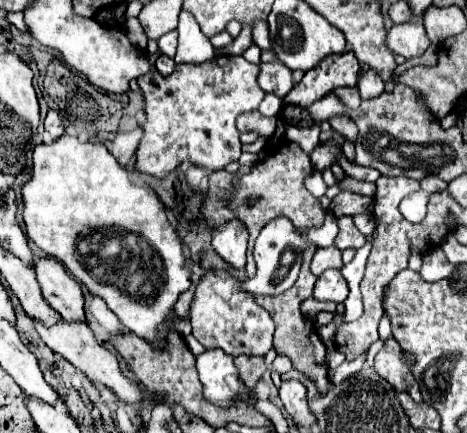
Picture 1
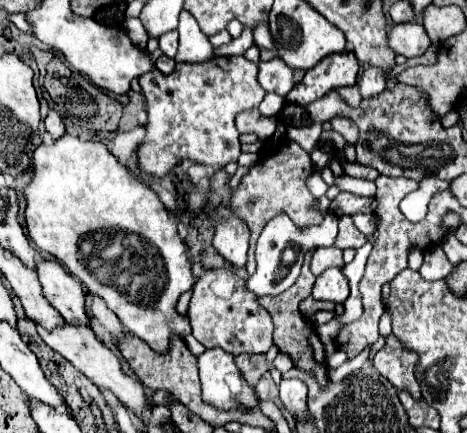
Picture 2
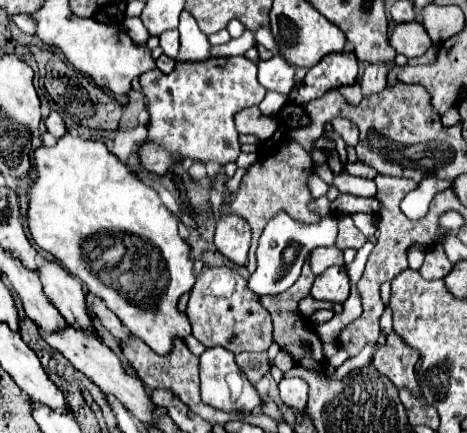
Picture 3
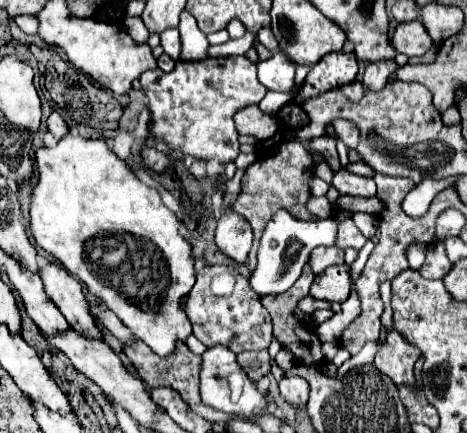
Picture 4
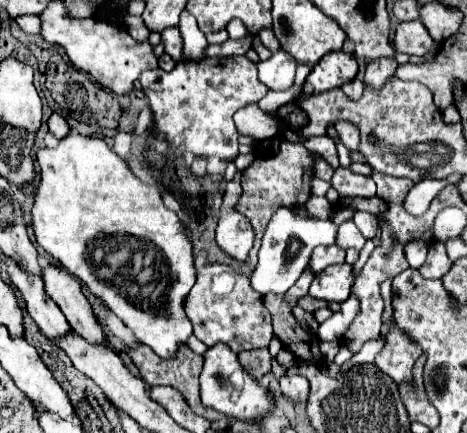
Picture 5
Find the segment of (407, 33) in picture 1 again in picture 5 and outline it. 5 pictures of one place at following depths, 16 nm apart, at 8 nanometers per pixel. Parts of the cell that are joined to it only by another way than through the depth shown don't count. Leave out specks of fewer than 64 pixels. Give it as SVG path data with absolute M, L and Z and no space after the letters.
M420 20L402 22L394 36L394 48L408 56L420 56L438 50L438 42L428 34L426 26Z

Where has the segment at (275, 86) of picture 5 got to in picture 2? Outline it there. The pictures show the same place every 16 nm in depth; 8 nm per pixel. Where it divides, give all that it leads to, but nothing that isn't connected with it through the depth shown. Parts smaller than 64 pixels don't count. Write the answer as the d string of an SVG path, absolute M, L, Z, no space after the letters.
M278 56L268 62L260 62L258 70L258 82L266 92L288 94L294 88L294 68L288 68L288 64Z

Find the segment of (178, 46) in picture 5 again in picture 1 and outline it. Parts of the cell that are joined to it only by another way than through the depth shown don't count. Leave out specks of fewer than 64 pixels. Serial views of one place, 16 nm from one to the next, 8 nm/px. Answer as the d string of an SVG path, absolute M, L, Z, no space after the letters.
M176 30L166 32L166 34L158 40L160 50L162 50L166 56L170 56L170 58L174 58L174 54L176 54L176 44L178 44L178 32L176 32Z

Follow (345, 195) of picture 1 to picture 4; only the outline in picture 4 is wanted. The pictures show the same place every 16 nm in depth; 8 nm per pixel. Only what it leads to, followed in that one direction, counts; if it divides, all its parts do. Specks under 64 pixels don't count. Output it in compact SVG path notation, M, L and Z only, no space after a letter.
M340 196L332 204L332 208L340 210L340 206L350 208L352 212L372 212L372 214L378 214L380 208L384 208L384 204L380 204L380 200L376 198L356 198L356 196Z

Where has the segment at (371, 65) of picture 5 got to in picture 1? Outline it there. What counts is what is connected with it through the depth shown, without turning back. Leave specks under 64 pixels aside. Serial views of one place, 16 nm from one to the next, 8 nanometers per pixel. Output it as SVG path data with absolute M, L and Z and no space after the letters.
M368 68L358 80L358 88L360 88L362 100L370 100L372 96L378 96L380 92L384 92L384 80L374 68Z

